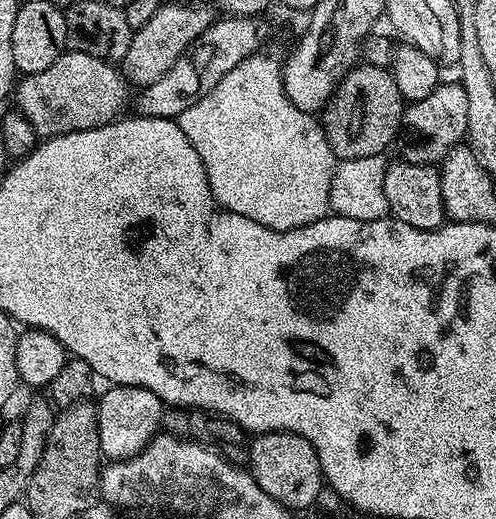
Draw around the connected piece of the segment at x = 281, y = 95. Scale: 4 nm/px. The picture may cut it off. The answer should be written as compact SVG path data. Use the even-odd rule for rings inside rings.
M256 53L245 57L241 65L229 69L201 101L189 105L177 120L181 133L189 137L209 181L211 196L226 211L241 213L257 225L288 231L327 218L331 211L331 182L336 157L330 148L323 124L312 112L302 111L289 99L283 88L280 60Z

